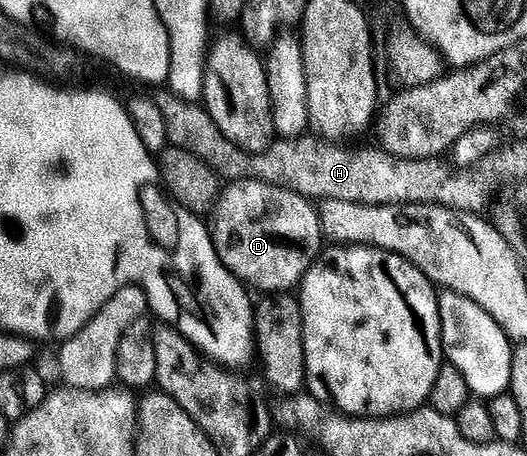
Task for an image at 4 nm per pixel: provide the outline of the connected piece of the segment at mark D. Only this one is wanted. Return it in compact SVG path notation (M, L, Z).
M233 181L225 184L210 214L212 247L216 256L245 286L253 290L261 289L261 294L271 295L295 290L322 252L320 214L314 205L312 209L312 205L309 198L300 197L294 191L286 191L270 183Z

